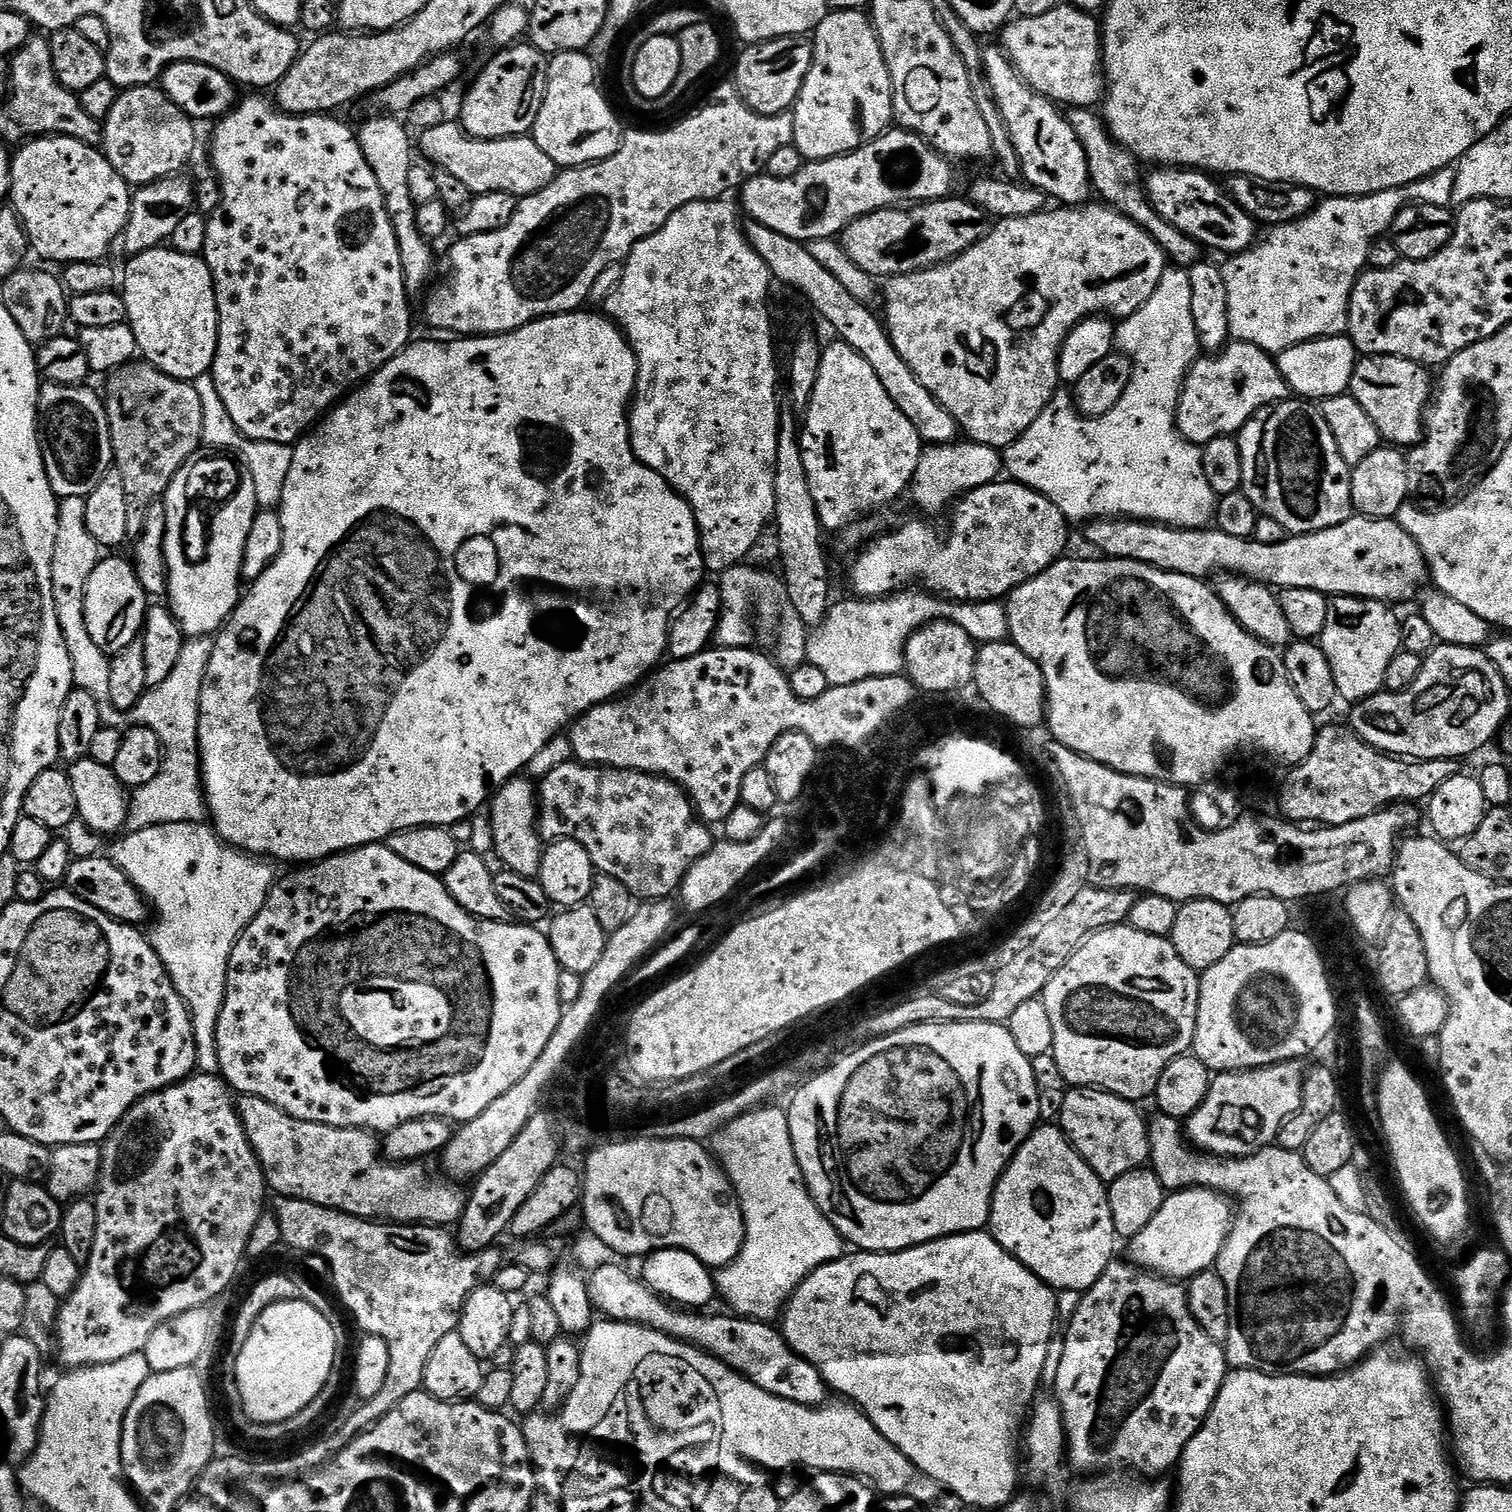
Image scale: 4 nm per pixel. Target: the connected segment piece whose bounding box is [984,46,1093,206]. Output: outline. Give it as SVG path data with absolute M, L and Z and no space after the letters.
M1003 47L984 48L984 76L1010 130L1010 142L1018 150L1023 179L1041 188L1045 197L1056 200L1052 202L1057 205L1087 205L1093 195L1090 166L1086 162L1086 150L1082 150L1082 142L1078 142L1078 134L1074 134L1067 115L1020 77Z

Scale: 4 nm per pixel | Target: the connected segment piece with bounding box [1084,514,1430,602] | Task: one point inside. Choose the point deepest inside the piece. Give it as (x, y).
(1375, 559)

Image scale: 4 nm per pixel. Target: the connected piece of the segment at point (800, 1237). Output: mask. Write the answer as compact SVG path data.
M761 1106L744 1113L737 1120L731 1120L714 1137L715 1159L727 1172L744 1215L744 1245L736 1259L715 1273L716 1290L719 1299L724 1299L737 1317L765 1322L775 1321L775 1316L777 1319L783 1313L792 1293L811 1272L831 1260L840 1259L846 1252L844 1237L826 1218L826 1214L822 1214L804 1184L804 1175L794 1154L794 1142L790 1138L787 1111L783 1107L772 1107Z

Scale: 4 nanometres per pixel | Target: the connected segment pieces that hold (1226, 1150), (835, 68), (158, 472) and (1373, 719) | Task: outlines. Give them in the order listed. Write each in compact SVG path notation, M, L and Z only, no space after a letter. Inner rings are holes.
M1298 1060L1275 1064L1269 1068L1251 1068L1249 1072L1222 1072L1213 1079L1206 1100L1186 1121L1186 1135L1197 1149L1221 1158L1253 1156L1275 1141L1286 1118L1293 1116L1304 1097L1305 1065Z
M832 10L829 11L826 18L822 18L822 22L816 27L814 39L812 40L812 65L804 79L800 96L796 99L792 117L794 118L794 138L792 139L792 143L796 145L796 149L804 155L805 161L808 162L829 160L835 156L847 156L849 152L858 150L863 144L869 144L871 140L876 140L880 136L883 136L885 132L889 131L890 125L894 120L892 110L892 79L890 78L888 63L885 62L884 55L882 54L882 46L878 42L876 31L872 25L872 17L867 11L842 10L838 12Z
M133 362L124 364L107 377L108 396L103 397L104 407L108 409L110 442L115 471L122 474L122 483L126 489L126 530L134 538L146 522L146 510L157 503L166 494L174 474L195 452L202 448L202 398L198 398L195 383L179 381L168 377L150 363Z
M1437 643L1436 647L1424 657L1424 665L1414 678L1414 682L1401 692L1382 691L1376 696L1355 701L1351 705L1352 721L1350 727L1367 744L1390 756L1399 756L1409 760L1433 760L1446 758L1460 760L1472 756L1479 748L1497 739L1505 720L1509 719L1508 696L1510 690L1490 662L1487 651L1478 648L1463 648Z

